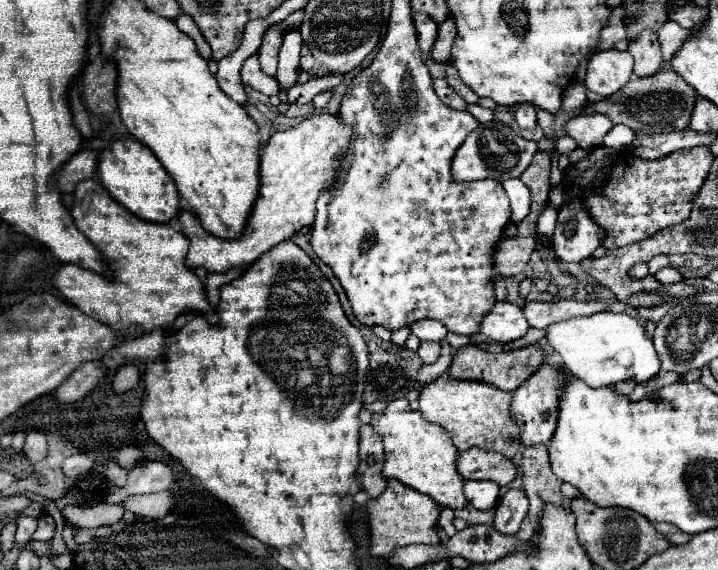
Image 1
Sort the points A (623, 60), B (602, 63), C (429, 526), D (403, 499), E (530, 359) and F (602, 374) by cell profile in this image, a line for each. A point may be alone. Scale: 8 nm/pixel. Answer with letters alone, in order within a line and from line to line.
A B
C D
E
F

